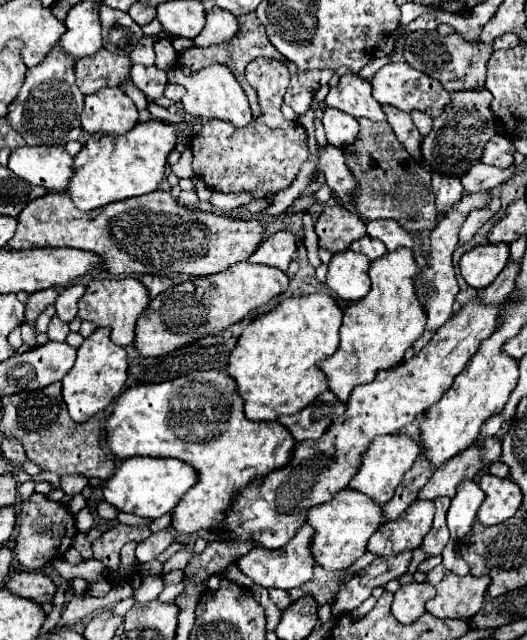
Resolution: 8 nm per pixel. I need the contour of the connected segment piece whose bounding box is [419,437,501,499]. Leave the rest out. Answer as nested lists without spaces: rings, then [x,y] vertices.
[[[497,437],[485,439],[483,445],[471,445],[453,459],[445,461],[433,473],[433,477],[421,489],[419,499],[435,499],[441,495],[453,497],[455,487],[463,479],[475,479],[477,473],[487,469],[491,463],[499,461],[499,457],[501,457],[501,441]]]

